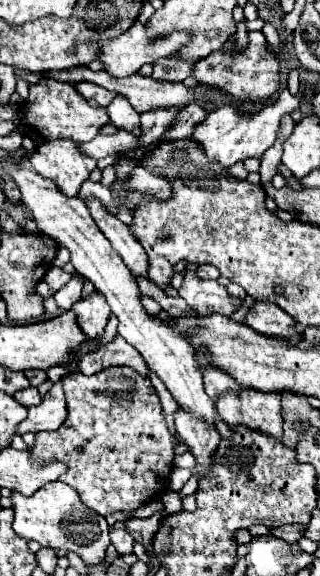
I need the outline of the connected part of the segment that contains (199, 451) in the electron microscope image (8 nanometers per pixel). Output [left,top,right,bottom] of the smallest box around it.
[174,409,220,477]

